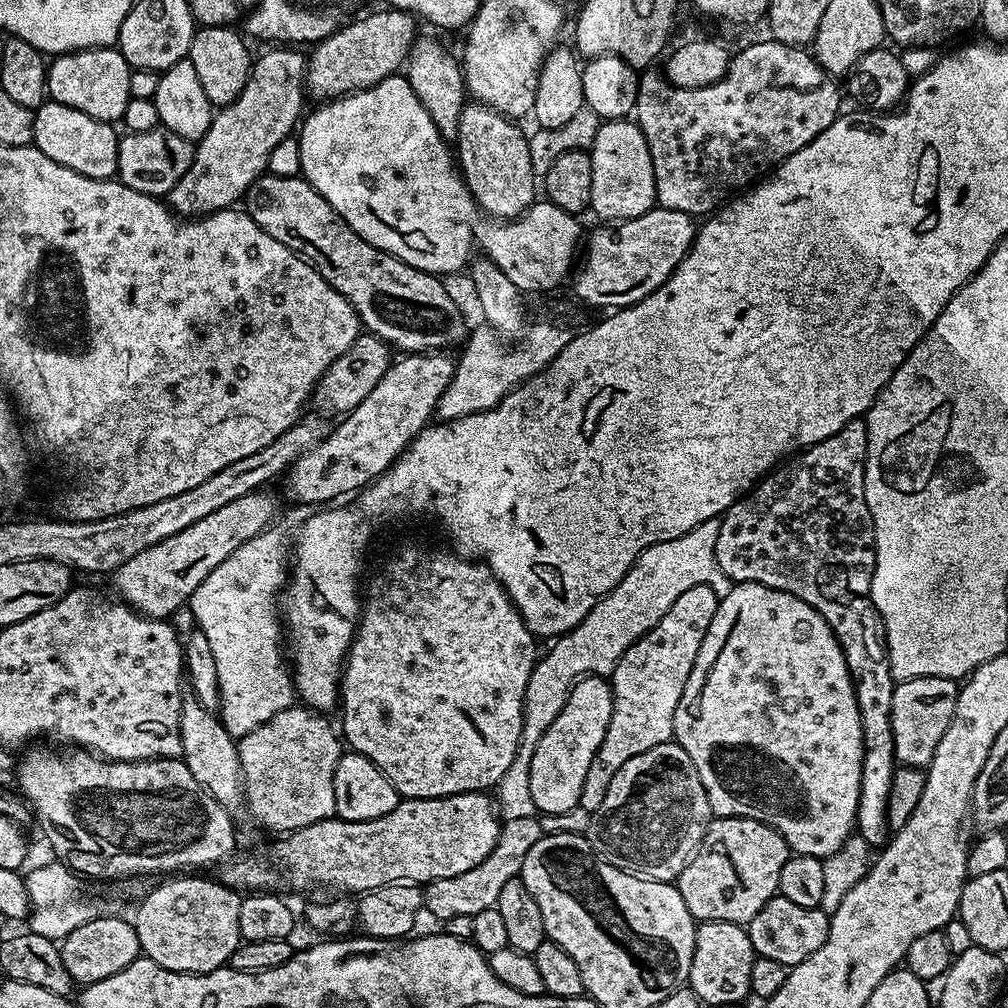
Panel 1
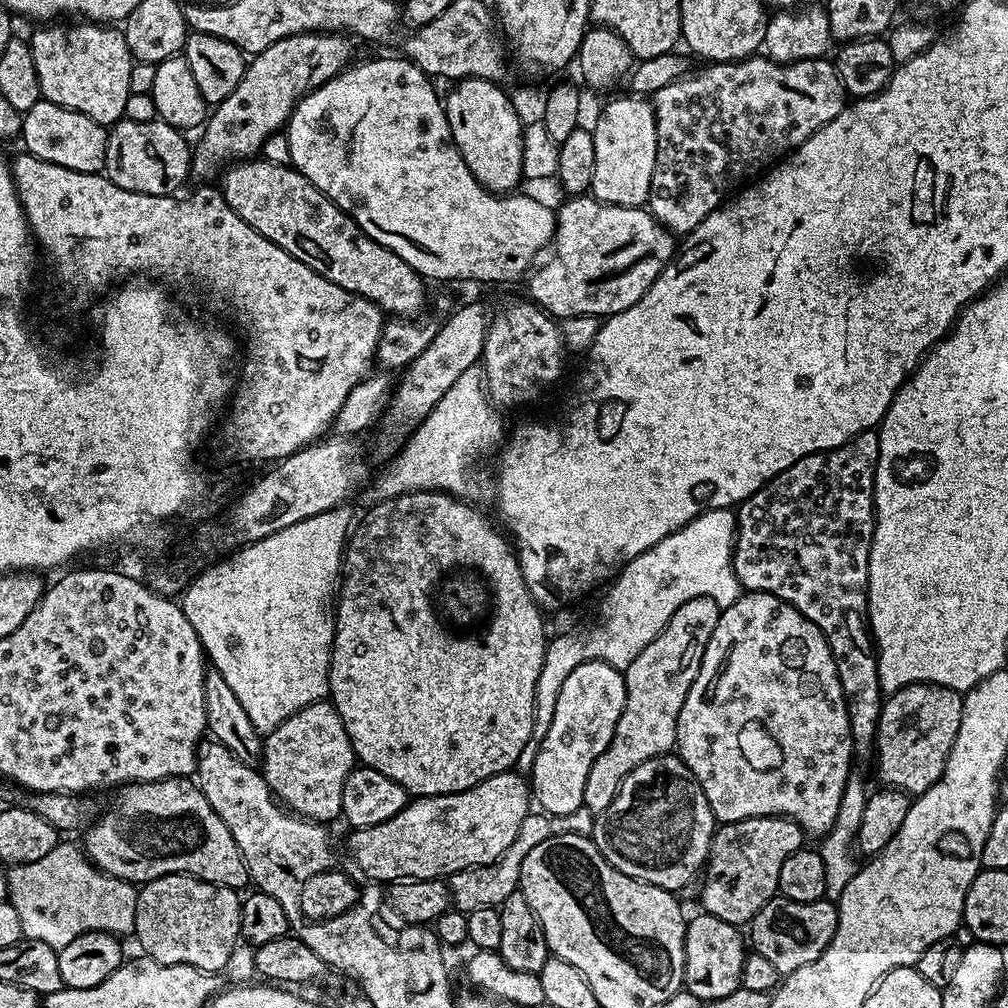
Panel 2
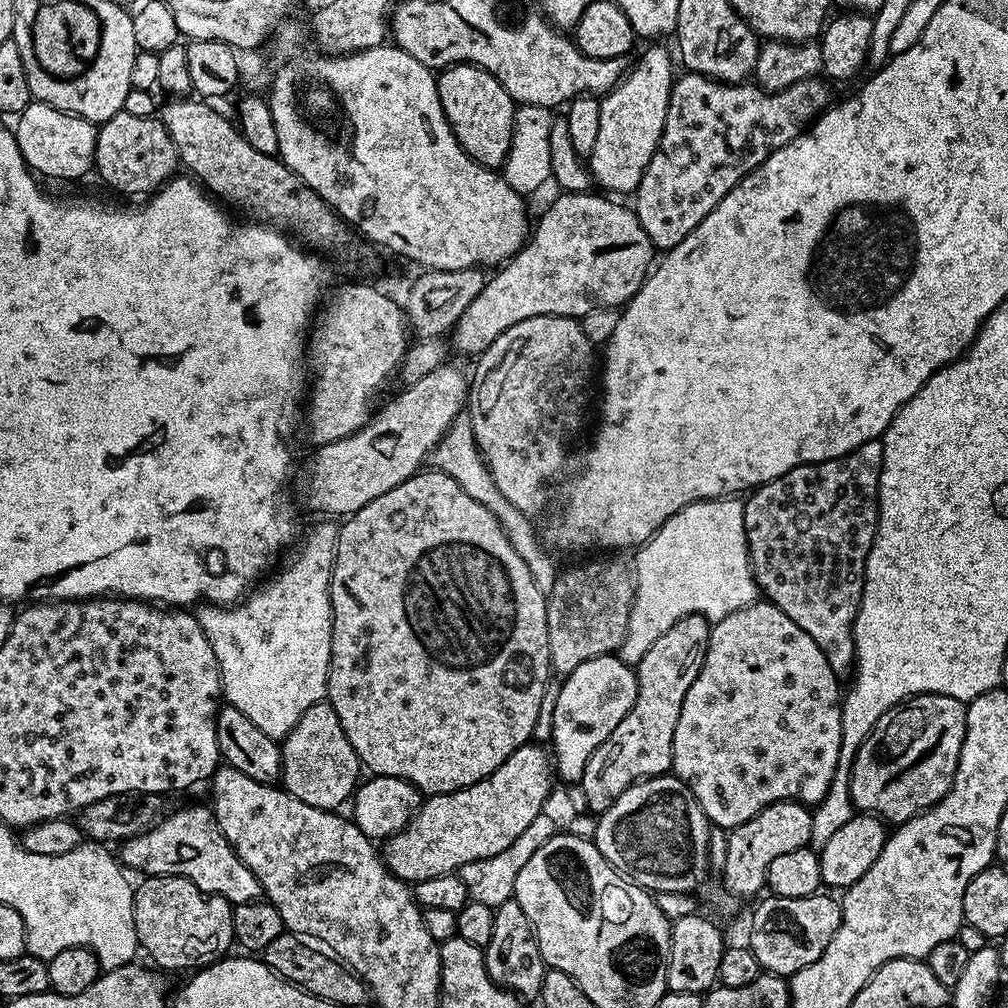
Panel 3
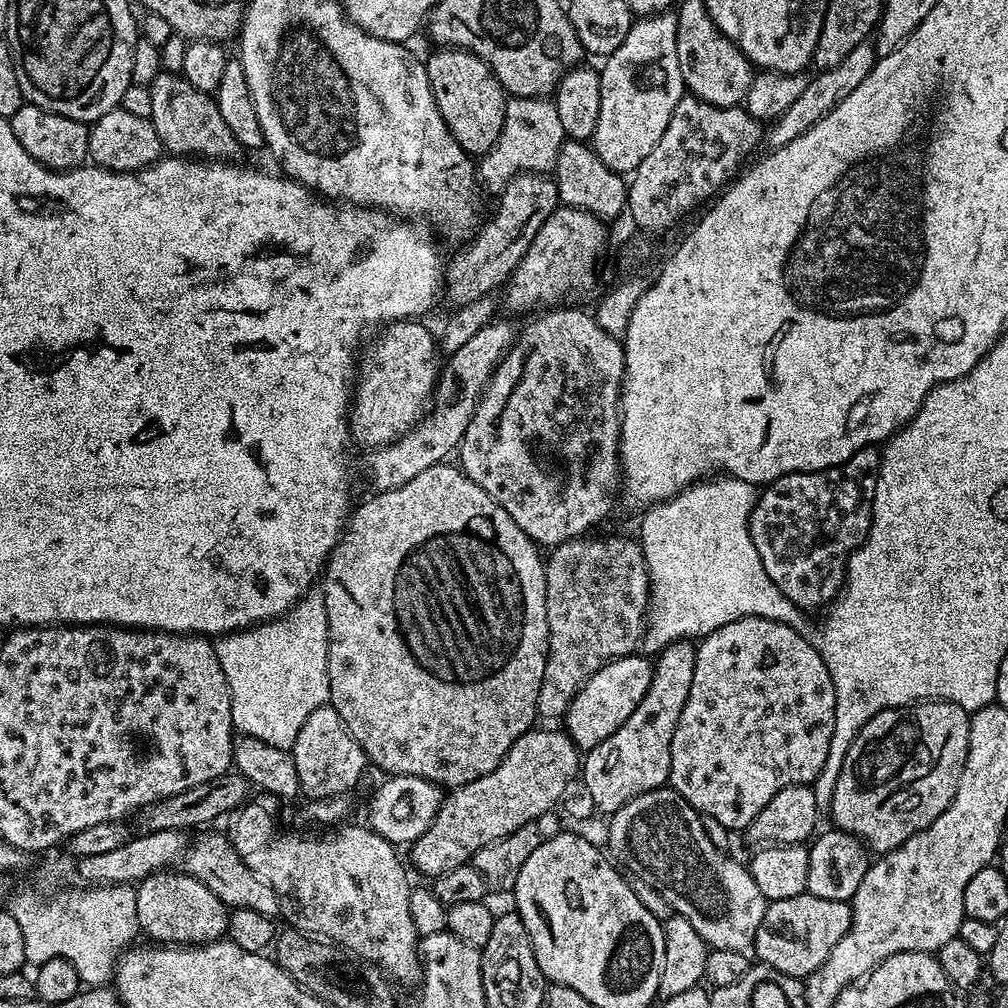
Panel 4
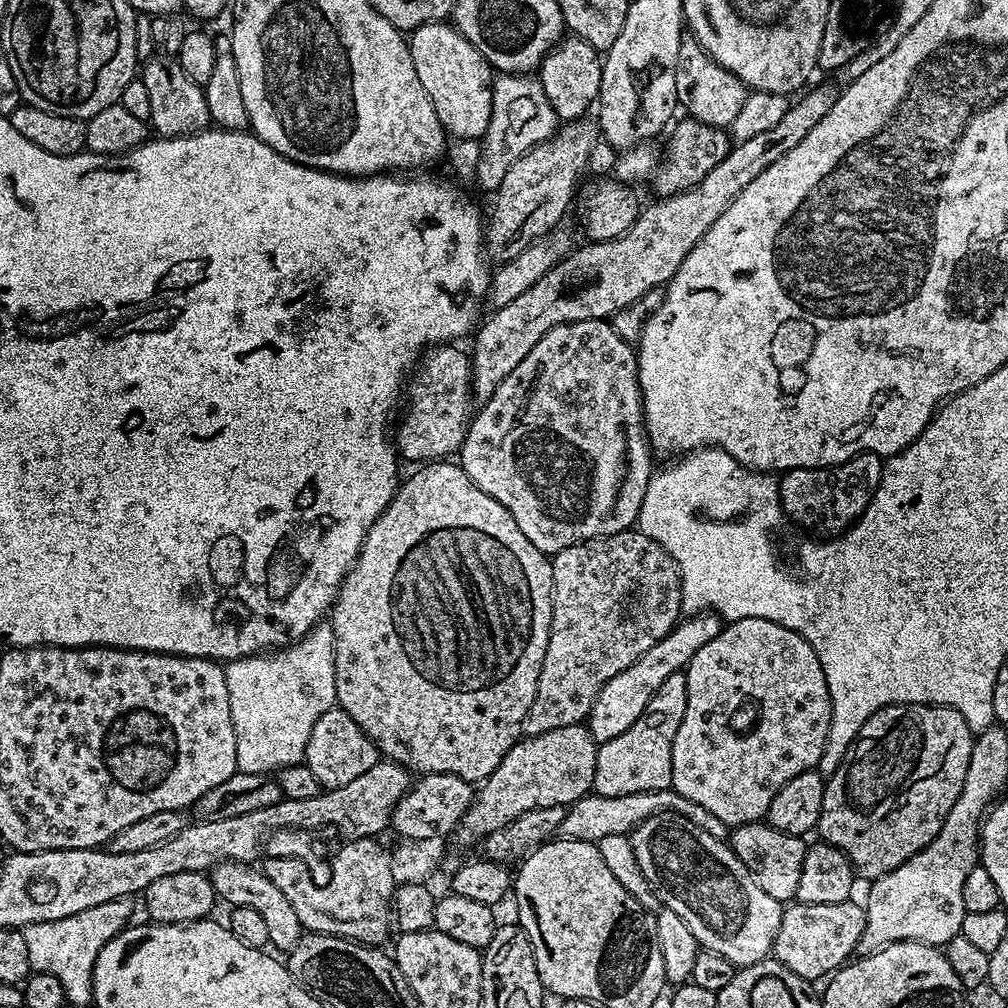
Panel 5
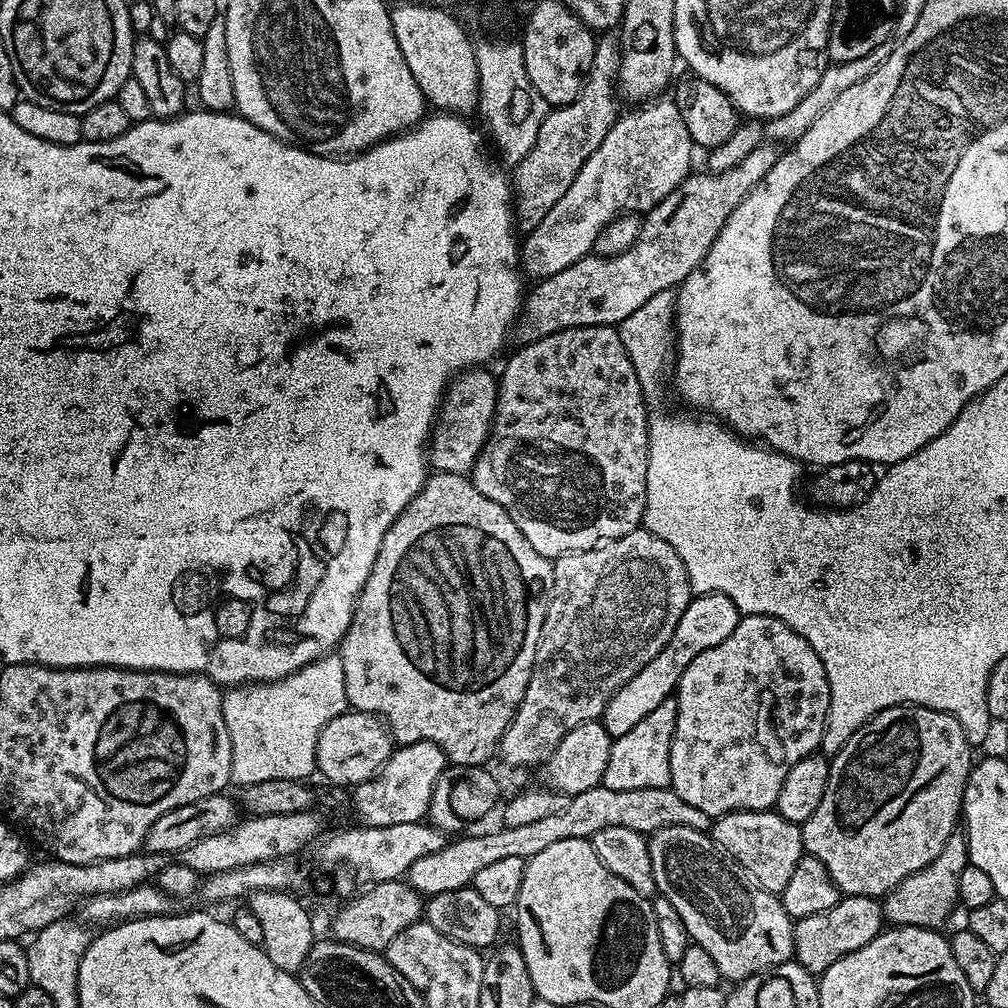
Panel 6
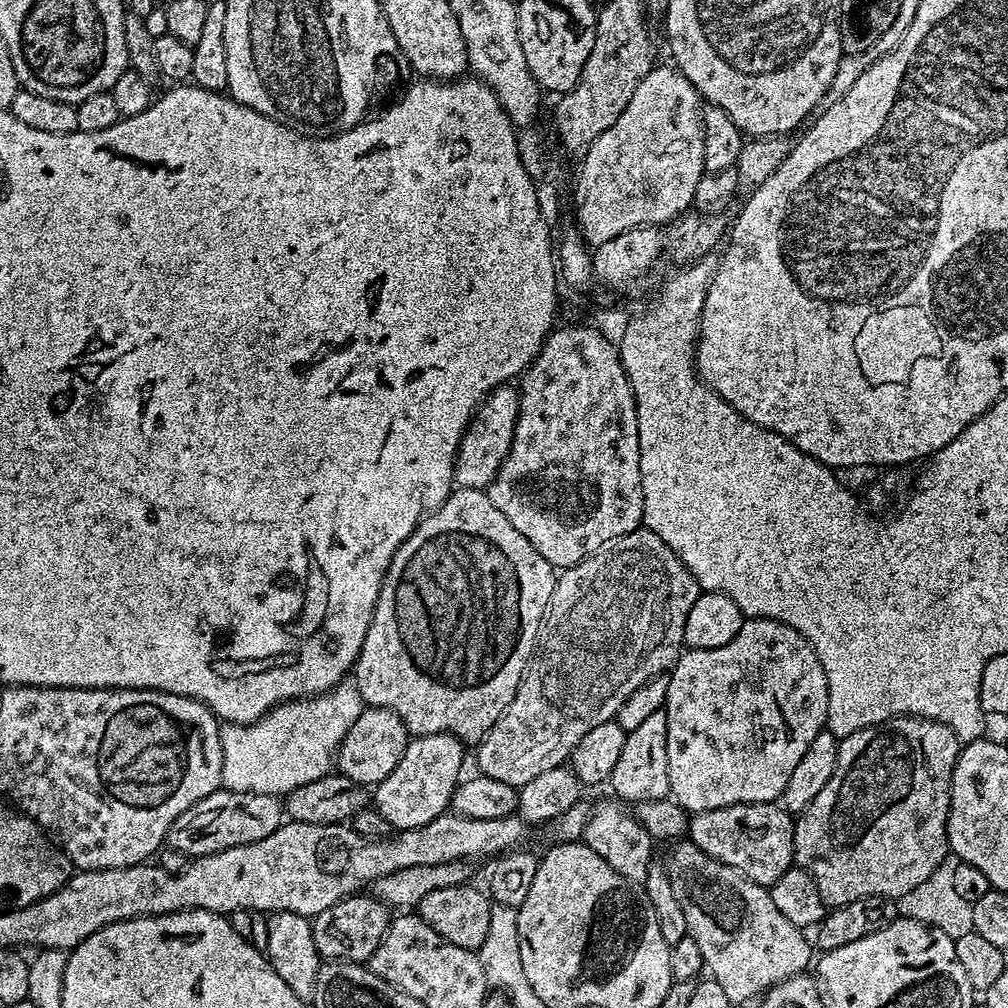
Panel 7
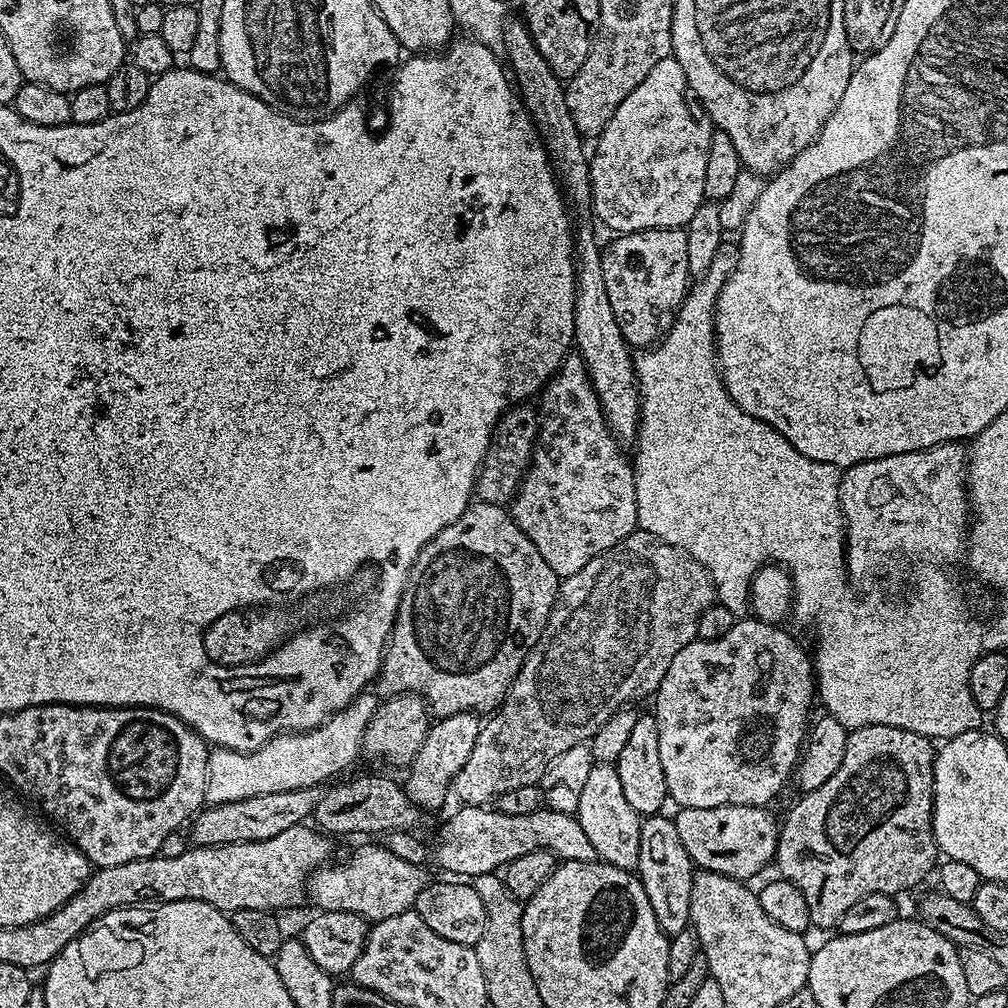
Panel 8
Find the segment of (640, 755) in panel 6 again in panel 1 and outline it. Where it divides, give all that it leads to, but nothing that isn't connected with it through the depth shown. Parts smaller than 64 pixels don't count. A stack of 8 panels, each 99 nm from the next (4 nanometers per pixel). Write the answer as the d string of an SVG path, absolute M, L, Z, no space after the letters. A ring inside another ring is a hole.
M690 586L690 590L678 597L678 602L662 614L660 621L645 636L624 651L610 677L610 726L606 726L606 738L602 738L602 746L598 746L594 762L590 762L586 782L582 782L579 803L582 810L593 813L602 806L610 778L614 778L630 758L646 754L646 750L654 750L654 746L667 744L673 739L674 710L678 710L682 690L686 690L686 678L690 678L694 658L698 658L702 638L706 638L706 630L710 630L710 622L719 605L720 597L710 586Z

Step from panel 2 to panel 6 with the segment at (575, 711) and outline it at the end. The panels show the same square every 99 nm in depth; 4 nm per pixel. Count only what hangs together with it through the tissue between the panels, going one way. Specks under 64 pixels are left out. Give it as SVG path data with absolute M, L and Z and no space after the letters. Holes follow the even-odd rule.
M705 592L693 595L692 601L686 606L682 618L678 618L678 626L670 638L670 642L606 706L602 717L604 728L612 735L618 737L622 734L630 734L646 714L654 714L662 702L666 702L675 693L676 687L680 685L682 674L702 650L710 650L714 646L719 646L734 634L734 626L738 626L741 612L726 598L726 594L721 592Z

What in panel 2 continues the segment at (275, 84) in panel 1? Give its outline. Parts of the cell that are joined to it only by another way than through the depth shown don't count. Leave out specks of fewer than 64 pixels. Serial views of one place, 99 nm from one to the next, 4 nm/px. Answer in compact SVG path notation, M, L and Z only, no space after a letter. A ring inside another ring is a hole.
M303 32L290 38L282 38L282 42L274 42L274 46L266 46L266 50L255 53L247 61L242 82L234 86L234 94L215 105L214 111L203 125L199 133L200 141L192 148L191 175L197 176L200 182L212 182L216 175L217 179L225 171L226 166L255 157L263 149L266 138L287 125L293 108L301 98L344 71L353 59L351 42L353 43L347 35L338 32Z

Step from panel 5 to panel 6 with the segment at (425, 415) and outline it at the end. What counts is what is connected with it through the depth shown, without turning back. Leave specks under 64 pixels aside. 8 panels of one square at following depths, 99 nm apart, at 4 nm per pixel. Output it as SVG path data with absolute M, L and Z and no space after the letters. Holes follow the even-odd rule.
M484 366L470 368L448 385L427 449L429 465L435 471L463 476L471 473L476 465L488 435L492 433L492 420L496 417L496 403L500 393L497 377L491 376L488 370Z

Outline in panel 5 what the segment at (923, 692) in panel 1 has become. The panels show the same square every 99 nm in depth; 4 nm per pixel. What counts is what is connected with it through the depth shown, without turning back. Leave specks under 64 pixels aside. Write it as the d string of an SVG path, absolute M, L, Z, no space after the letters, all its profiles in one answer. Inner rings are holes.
M887 704L885 708L878 710L868 719L862 726L862 730L858 730L856 741L853 742L851 749L842 758L842 762L834 770L834 774L827 777L822 798L822 814L818 825L819 839L825 844L833 844L835 848L842 850L848 856L855 875L857 877L865 876L865 881L868 882L902 866L902 862L914 858L914 854L918 854L918 850L922 850L930 842L934 842L934 838L940 833L946 822L946 814L950 814L954 802L958 802L958 794L962 794L966 782L966 770L970 766L973 739L974 733L970 730L970 726L966 726L966 718L962 718L962 714L958 714L958 710L944 708L941 704Z

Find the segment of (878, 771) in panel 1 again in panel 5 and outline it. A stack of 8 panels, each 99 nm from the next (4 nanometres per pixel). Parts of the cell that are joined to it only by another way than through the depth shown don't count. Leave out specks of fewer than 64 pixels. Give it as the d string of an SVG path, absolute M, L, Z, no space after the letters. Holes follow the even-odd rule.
M859 452L846 462L831 468L792 468L779 477L780 505L790 521L797 520L804 528L839 534L852 527L865 512L872 494L880 484L884 460L874 452Z

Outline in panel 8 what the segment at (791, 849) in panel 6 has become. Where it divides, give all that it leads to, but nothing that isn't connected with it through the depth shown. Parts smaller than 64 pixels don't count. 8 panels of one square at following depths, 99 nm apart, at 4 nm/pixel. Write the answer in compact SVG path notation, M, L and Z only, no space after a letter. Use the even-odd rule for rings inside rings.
M727 804L726 806L706 806L705 808L680 808L677 813L675 813L674 819L676 822L676 829L678 830L678 838L682 838L682 846L686 846L686 854L690 854L693 865L697 869L703 870L705 872L717 872L723 876L729 876L735 880L741 882L751 881L751 876L756 876L764 867L771 865L776 859L776 847L780 841L780 824L778 820L768 813L769 809L767 807L755 804L754 806L738 806L737 804Z

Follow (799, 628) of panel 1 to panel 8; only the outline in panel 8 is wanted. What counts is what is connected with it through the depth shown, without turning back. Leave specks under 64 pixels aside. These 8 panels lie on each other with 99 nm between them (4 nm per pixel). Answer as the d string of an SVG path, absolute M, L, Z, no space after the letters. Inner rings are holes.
M740 618L737 619L736 625L732 627L726 634L722 634L722 638L714 638L713 640L694 639L686 645L682 650L678 650L678 654L674 654L674 662L670 662L670 670L666 670L666 678L662 678L660 688L654 694L654 701L656 700L656 709L654 715L658 722L658 755L662 758L662 774L666 774L666 786L668 787L668 794L671 803L676 803L680 808L705 808L706 806L726 806L727 804L737 804L738 806L754 806L759 804L761 806L771 805L771 800L779 794L784 788L784 783L789 783L790 777L793 775L794 769L799 761L802 745L806 740L806 729L810 724L810 715L808 711L812 708L812 700L814 704L814 693L817 691L816 681L814 679L814 660L811 655L804 653L804 648L791 636L788 632L783 632L783 627L777 626L775 623L768 623L757 618Z

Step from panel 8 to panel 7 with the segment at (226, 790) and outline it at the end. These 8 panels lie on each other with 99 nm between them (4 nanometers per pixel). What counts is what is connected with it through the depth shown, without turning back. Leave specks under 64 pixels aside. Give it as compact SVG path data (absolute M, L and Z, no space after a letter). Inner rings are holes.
M345 678L329 692L322 692L319 696L278 704L252 724L221 723L220 741L224 755L221 785L229 792L253 792L283 798L289 792L298 790L298 786L306 786L306 782L318 782L318 778L333 771L336 750L340 747L342 738L346 738L346 730L350 730L350 726L358 722L358 714L362 714L365 707L362 694L358 694L355 679Z

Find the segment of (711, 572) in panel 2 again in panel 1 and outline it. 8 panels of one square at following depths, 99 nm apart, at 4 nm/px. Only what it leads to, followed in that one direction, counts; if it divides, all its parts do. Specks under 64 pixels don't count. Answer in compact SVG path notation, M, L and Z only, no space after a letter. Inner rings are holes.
M719 519L707 520L694 530L682 534L682 538L644 549L622 582L618 582L616 589L602 597L576 628L555 637L551 641L552 649L537 659L530 682L526 682L520 745L514 754L514 762L510 762L510 770L502 774L500 783L494 789L498 811L504 820L537 815L534 798L530 798L530 758L534 758L534 750L538 742L542 742L542 734L550 730L550 722L558 718L573 684L583 676L611 677L624 651L635 640L645 636L660 621L662 614L666 614L666 610L678 602L678 597L690 590L690 586L705 584L714 589L719 597L730 591L733 581L722 574L716 561L719 529Z

